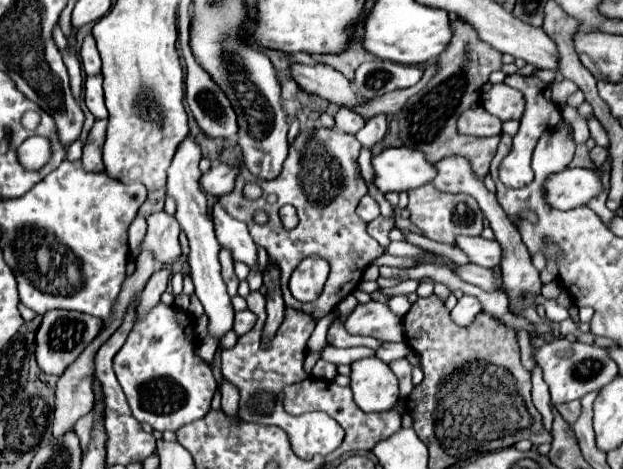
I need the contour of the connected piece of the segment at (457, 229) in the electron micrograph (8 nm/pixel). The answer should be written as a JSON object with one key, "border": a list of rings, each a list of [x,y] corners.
{"border":[[[431,185],[415,187],[407,193],[409,193],[407,209],[411,211],[409,219],[425,237],[439,241],[439,243],[455,245],[455,239],[459,235],[469,235],[469,237],[481,235],[483,213],[481,213],[481,209],[473,197],[469,197],[469,195],[443,195],[441,191],[435,191]]]}

